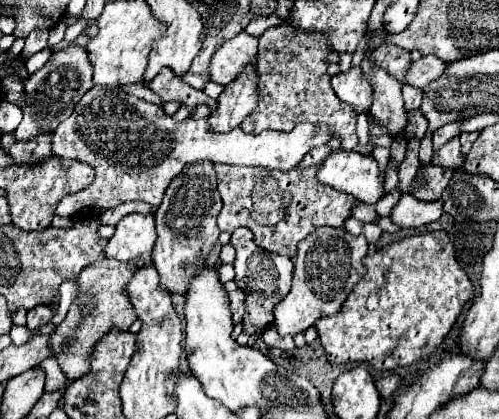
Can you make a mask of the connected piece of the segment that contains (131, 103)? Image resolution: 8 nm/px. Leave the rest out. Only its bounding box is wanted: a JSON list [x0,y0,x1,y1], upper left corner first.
[51,85,333,217]

